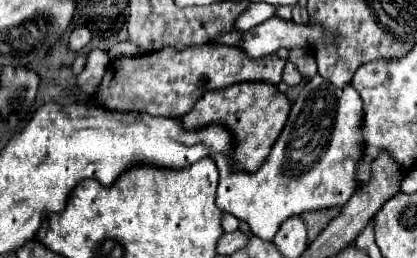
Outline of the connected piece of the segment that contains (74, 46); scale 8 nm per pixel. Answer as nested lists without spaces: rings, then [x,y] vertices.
[[[86,26],[74,28],[74,32],[70,34],[70,50],[74,50],[74,52],[82,50],[90,42],[90,38],[92,38],[92,34],[90,34],[90,30]]]

